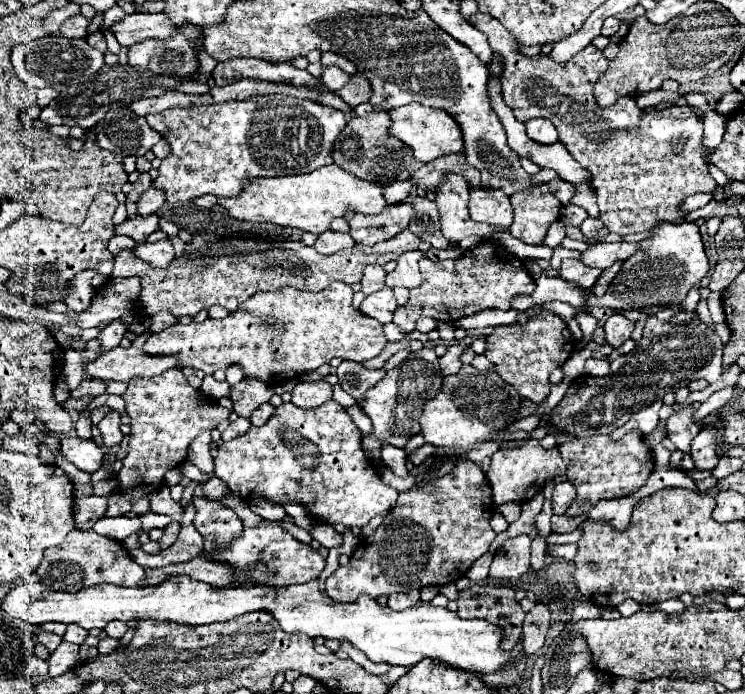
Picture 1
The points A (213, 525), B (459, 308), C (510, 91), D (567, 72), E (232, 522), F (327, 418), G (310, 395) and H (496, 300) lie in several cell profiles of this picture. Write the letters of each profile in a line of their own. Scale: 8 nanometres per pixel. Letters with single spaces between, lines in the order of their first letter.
A E
B H
C D
F
G

